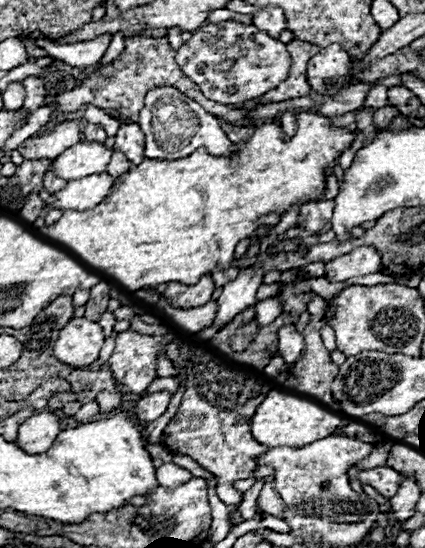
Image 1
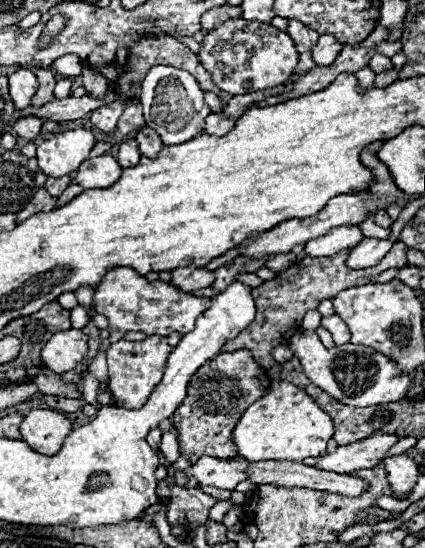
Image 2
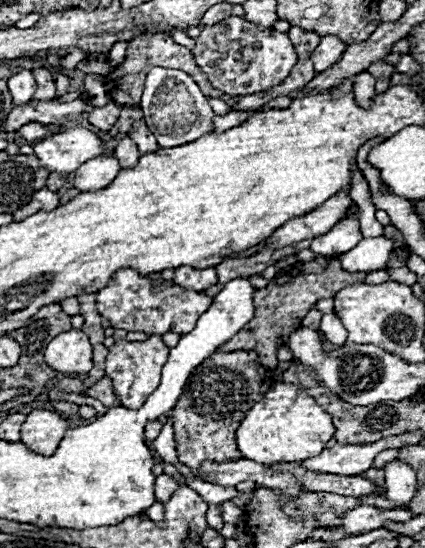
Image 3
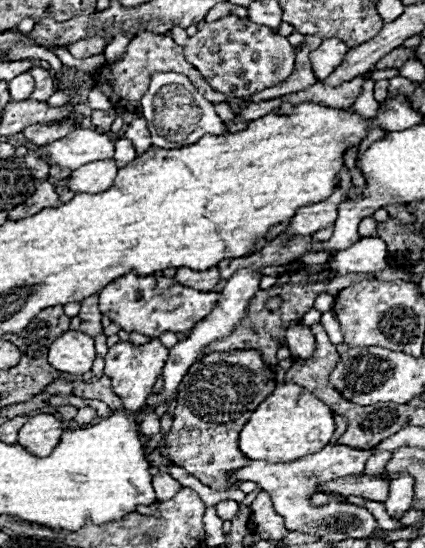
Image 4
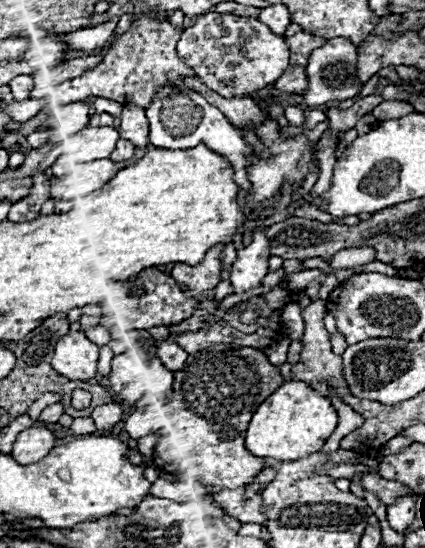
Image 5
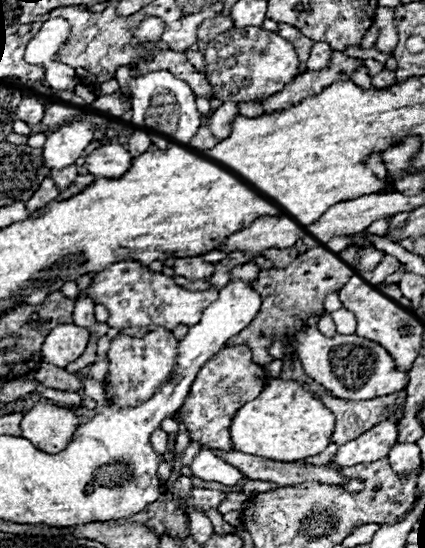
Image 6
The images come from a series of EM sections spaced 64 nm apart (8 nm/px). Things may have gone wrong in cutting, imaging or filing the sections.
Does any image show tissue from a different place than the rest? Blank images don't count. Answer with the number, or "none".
none

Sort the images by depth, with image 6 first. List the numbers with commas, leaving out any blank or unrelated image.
6, 2, 3, 4, 1, 5

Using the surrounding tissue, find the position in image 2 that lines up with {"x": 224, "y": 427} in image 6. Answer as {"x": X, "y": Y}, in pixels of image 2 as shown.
{"x": 222, "y": 431}

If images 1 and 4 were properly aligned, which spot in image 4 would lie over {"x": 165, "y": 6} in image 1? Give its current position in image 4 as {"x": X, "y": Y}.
{"x": 169, "y": 0}

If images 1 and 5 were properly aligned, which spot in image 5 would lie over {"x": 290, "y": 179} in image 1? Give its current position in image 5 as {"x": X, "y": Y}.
{"x": 291, "y": 171}

